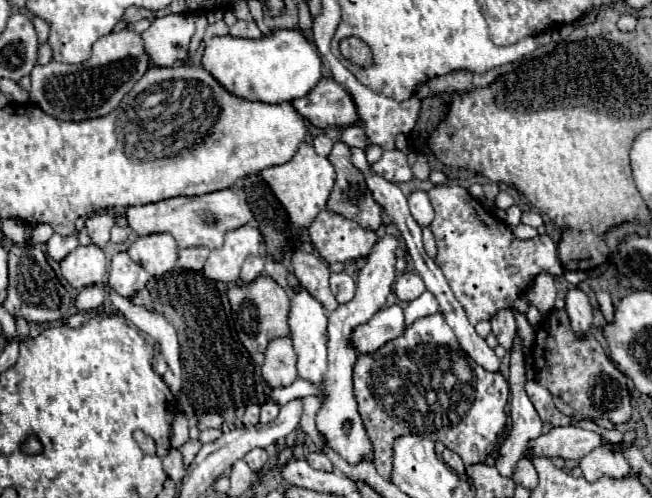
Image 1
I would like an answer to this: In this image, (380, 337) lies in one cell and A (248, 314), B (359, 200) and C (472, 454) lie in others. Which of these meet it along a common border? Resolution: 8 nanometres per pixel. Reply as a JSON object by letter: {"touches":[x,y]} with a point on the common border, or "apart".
{"A":"apart","B":"apart","C":{"touches":[383,346]}}

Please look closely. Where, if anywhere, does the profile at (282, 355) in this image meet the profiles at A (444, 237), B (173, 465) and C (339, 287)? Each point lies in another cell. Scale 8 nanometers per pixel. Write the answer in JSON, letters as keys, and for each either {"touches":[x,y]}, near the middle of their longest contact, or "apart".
{"A":"apart","B":"apart","C":"apart"}

